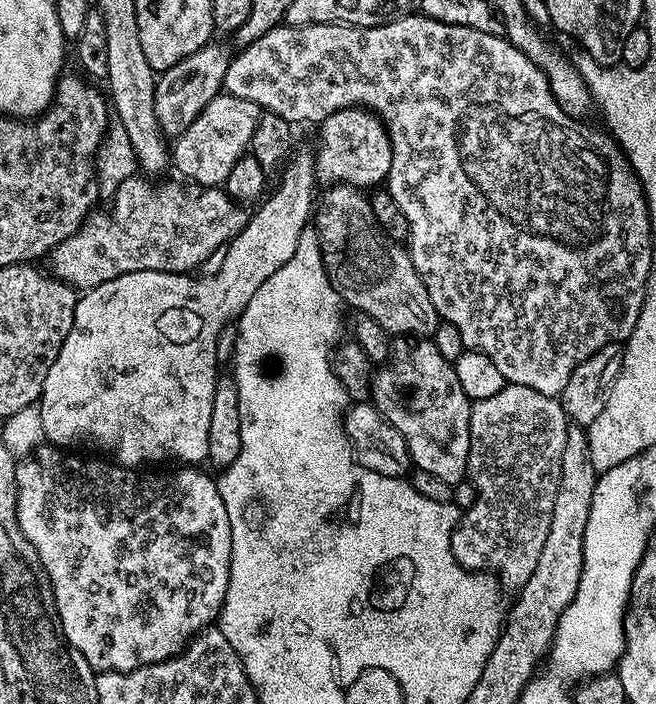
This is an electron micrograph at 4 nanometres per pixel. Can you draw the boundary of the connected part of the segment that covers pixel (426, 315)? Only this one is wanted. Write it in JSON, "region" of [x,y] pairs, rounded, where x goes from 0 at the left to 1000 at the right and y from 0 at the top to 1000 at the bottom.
{"region":[[[509,261],[495,273],[500,274],[486,280],[479,295],[479,328],[488,341],[500,393],[520,428],[576,457],[599,479],[659,479],[674,456],[637,384],[631,384],[620,351],[596,341],[585,324],[576,321],[567,286],[550,268]]]}

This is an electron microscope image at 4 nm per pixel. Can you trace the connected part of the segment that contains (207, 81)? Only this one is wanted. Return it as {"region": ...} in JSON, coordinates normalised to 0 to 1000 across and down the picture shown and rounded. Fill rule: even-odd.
{"region":[[[329,61],[309,63],[302,71],[296,71],[296,77],[277,82],[277,88],[239,107],[235,162],[241,162],[241,179],[248,185],[252,195],[276,193],[284,179],[290,179],[290,173],[296,173],[296,168],[302,168],[302,162],[308,162],[308,156],[320,151],[323,141],[337,135],[351,74]]]}

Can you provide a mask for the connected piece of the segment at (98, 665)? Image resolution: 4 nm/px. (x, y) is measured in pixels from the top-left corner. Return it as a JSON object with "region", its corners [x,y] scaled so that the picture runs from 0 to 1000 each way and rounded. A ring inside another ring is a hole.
{"region":[[[72,628],[63,629],[53,642],[35,649],[24,661],[24,729],[34,759],[52,776],[64,804],[79,828],[85,865],[91,869],[91,888],[98,905],[131,935],[131,940],[148,956],[197,955],[224,943],[239,943],[261,932],[271,932],[285,920],[293,905],[309,898],[334,876],[351,827],[351,736],[338,713],[334,686],[299,662],[268,662],[264,670],[220,668],[210,675],[209,666],[192,665],[175,656],[159,653],[127,653],[122,648],[98,649],[90,635]]]}

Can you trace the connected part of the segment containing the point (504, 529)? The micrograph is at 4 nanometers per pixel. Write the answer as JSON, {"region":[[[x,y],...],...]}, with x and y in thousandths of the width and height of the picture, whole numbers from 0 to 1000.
{"region":[[[770,544],[768,551],[759,554],[759,560],[721,572],[716,588],[716,645],[713,646],[710,676],[726,693],[726,710],[720,722],[706,729],[700,746],[689,756],[689,786],[697,801],[715,810],[742,810],[759,820],[770,837],[780,835],[780,838],[793,837],[802,827],[802,821],[808,821],[808,815],[814,815],[814,804],[820,804],[820,787],[826,787],[826,774],[832,770],[832,759],[838,759],[838,730],[845,730],[845,707],[851,702],[851,685],[857,668],[857,639],[863,635],[867,601],[860,578],[849,564],[834,563],[820,554],[788,545]]]}

